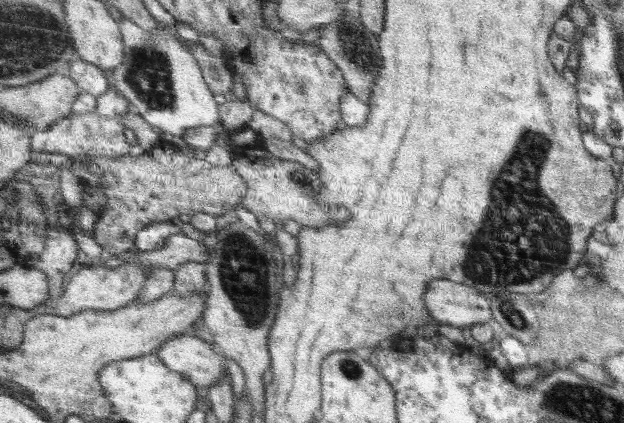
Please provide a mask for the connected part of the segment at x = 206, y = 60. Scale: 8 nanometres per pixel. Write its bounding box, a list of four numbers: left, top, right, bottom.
[189,43,234,96]

